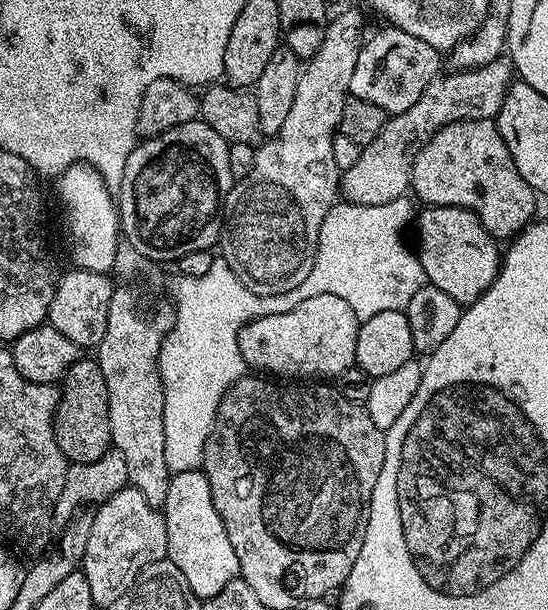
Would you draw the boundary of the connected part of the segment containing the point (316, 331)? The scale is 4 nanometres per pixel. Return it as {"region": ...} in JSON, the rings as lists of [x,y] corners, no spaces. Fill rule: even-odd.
{"region":[[[318,294],[314,298],[306,298],[306,302],[298,302],[294,310],[286,310],[282,314],[266,314],[257,320],[249,320],[240,330],[238,346],[249,369],[263,370],[280,378],[334,378],[342,374],[342,370],[355,365],[360,326],[361,321],[356,319],[354,310],[350,310],[350,306],[342,302],[342,298],[334,298],[334,294]]]}

